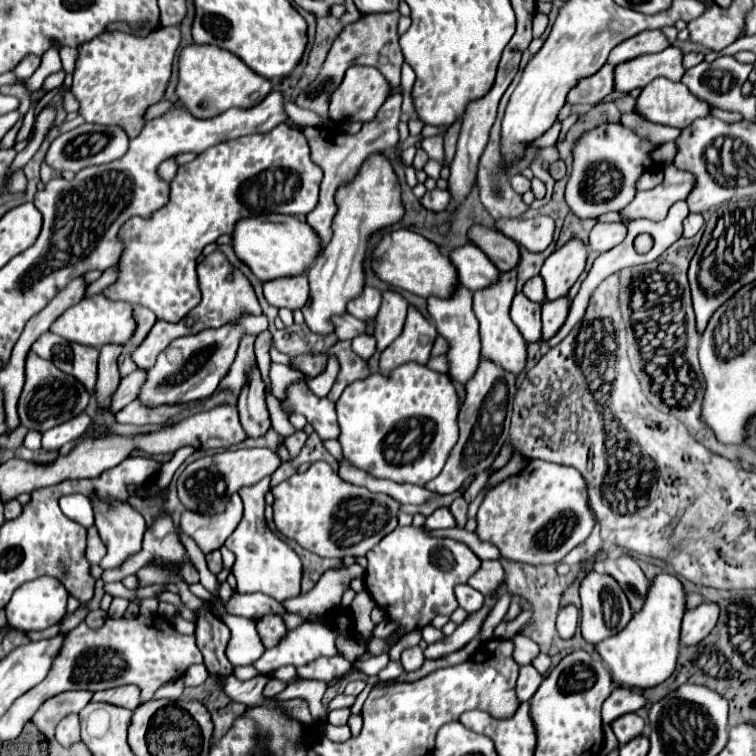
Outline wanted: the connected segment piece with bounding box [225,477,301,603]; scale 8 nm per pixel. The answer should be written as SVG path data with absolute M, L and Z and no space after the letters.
M271 477L261 479L251 487L239 489L239 495L245 503L245 513L237 529L227 537L225 547L235 553L233 575L237 577L237 593L265 593L277 601L287 601L299 595L301 583L301 561L297 553L281 541L265 523L263 509L265 509L265 493L269 491Z

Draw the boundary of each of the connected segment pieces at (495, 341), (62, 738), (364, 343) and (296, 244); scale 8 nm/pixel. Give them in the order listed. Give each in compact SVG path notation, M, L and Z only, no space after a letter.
M509 271L509 273L501 273L499 283L475 291L473 293L473 311L481 323L481 357L495 361L499 367L507 369L509 373L519 375L525 365L527 365L527 341L523 339L523 335L519 333L519 329L515 327L515 323L509 317L509 307L511 301L515 297L515 279L517 279L517 271Z
M75 713L67 715L59 725L57 725L57 741L67 747L67 745L75 745L81 741L79 735L79 717Z
M363 335L353 339L353 351L361 355L363 359L369 359L376 351L373 351L373 336Z
M259 215L243 219L233 231L233 247L237 257L251 267L257 279L271 281L281 277L305 275L323 251L319 235L293 215Z

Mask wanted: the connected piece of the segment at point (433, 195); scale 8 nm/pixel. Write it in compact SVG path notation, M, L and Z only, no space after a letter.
M435 189L435 191L427 191L425 197L421 199L421 203L425 205L425 209L429 211L445 211L451 203L451 193L449 191L441 191L441 189Z

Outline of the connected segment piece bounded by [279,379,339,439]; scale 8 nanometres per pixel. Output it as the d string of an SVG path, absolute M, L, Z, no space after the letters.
M307 379L291 383L285 389L285 399L281 399L279 403L287 415L305 415L321 439L337 439L339 425L335 417L335 403L313 395L307 385Z

